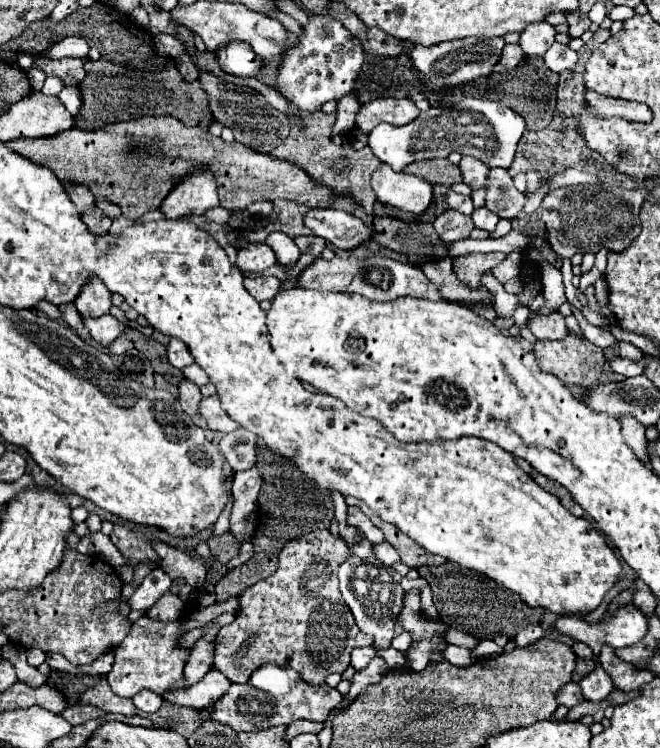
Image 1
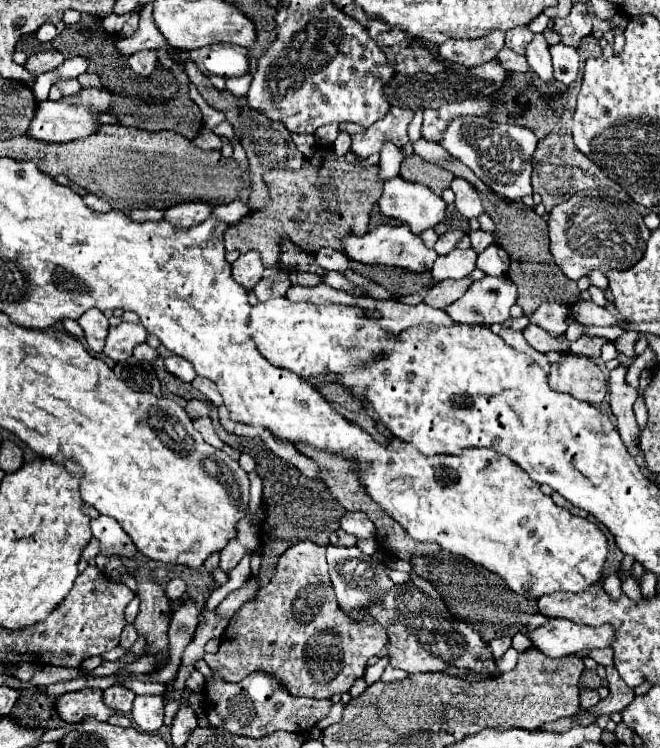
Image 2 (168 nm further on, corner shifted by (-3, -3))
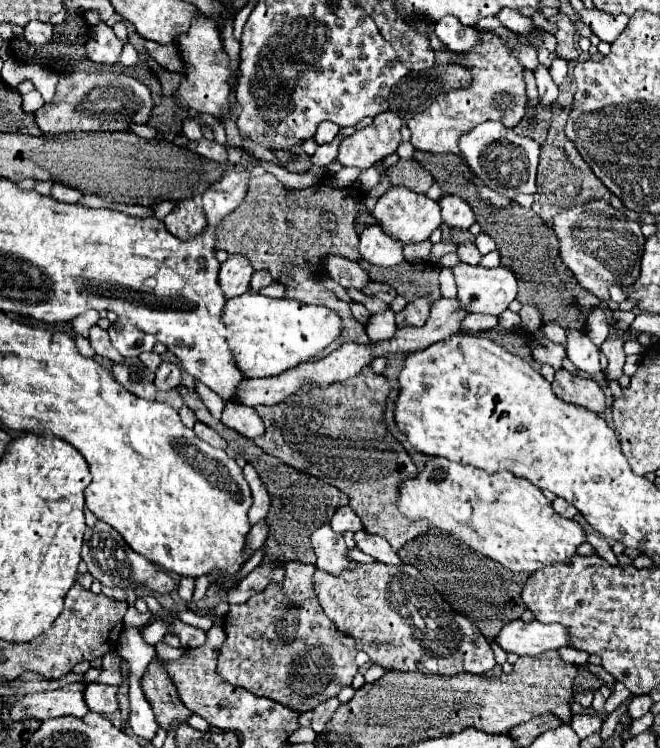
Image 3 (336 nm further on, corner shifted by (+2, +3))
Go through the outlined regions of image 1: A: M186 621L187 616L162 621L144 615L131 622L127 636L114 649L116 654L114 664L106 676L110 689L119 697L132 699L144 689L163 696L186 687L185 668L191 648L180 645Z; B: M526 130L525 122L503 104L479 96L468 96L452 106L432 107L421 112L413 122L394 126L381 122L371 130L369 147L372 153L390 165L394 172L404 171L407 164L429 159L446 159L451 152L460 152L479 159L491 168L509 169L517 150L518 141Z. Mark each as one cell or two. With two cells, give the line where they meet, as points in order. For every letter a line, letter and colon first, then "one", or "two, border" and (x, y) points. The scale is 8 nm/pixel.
A: one
B: one

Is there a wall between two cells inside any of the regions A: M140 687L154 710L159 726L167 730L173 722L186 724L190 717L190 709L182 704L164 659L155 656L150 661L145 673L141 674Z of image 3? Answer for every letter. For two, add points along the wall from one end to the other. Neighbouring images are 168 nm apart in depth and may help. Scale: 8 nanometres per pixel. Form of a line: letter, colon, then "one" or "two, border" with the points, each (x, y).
A: one

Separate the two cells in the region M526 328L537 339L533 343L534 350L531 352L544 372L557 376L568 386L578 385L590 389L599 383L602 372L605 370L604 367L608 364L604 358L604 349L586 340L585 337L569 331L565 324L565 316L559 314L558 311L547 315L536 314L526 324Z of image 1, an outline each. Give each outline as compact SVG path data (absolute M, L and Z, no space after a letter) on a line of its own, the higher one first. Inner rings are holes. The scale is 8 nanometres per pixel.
M558 311L550 314L536 314L528 324L528 331L538 340L561 340L569 332L565 324L565 316Z
M571 331L561 340L537 339L533 344L534 350L531 352L542 370L557 376L558 379L562 380L562 383L568 386L578 385L585 389L594 387L596 383L599 383L602 372L605 370L604 367L608 364L606 358L604 358L604 349Z

